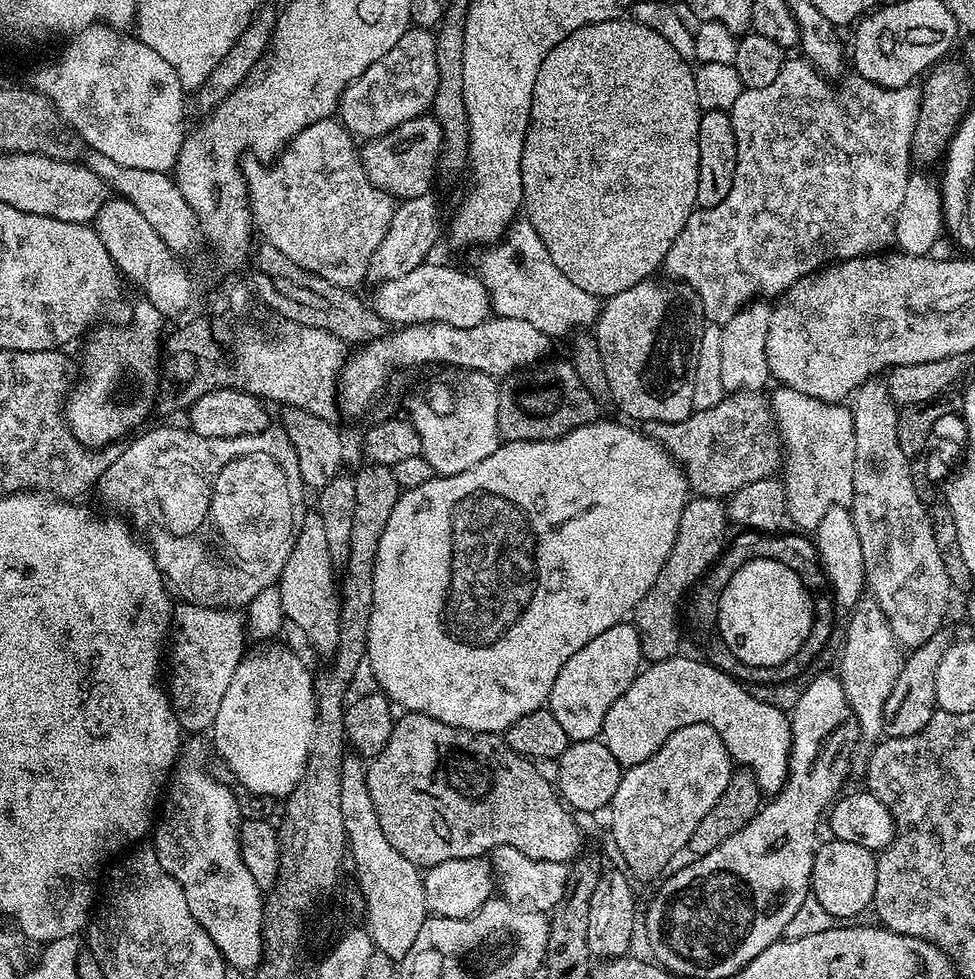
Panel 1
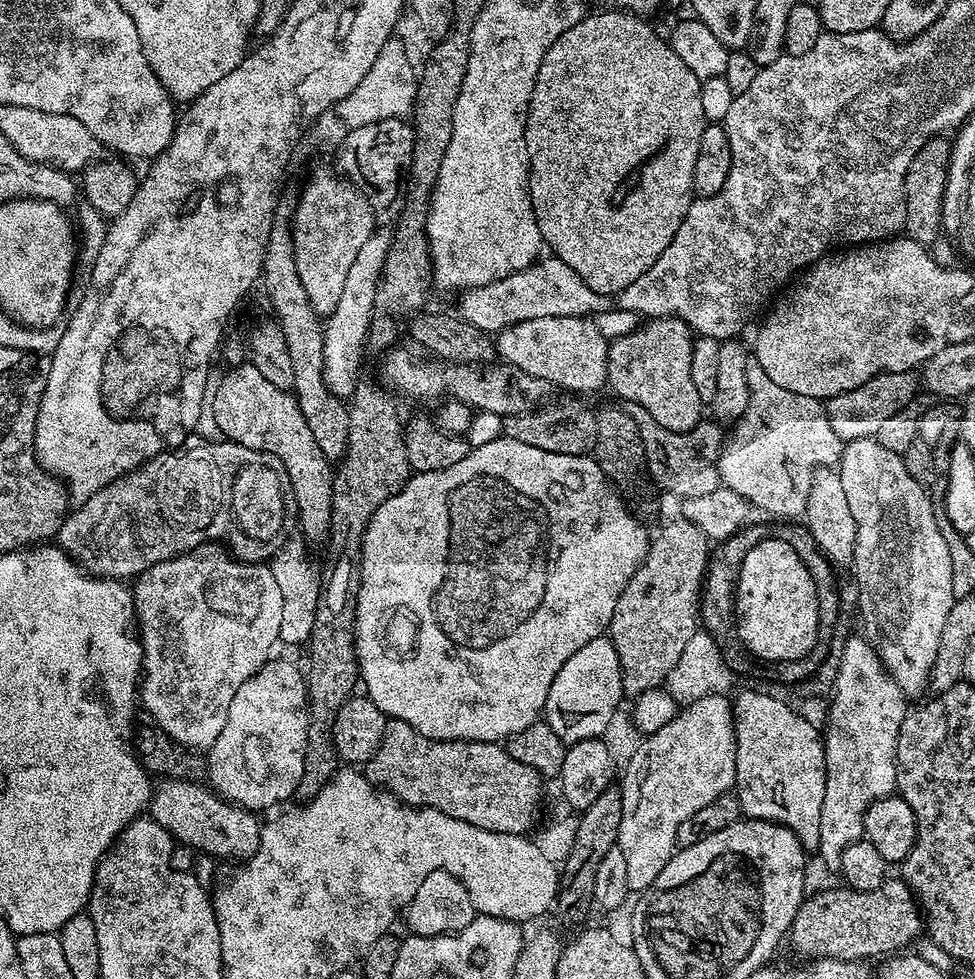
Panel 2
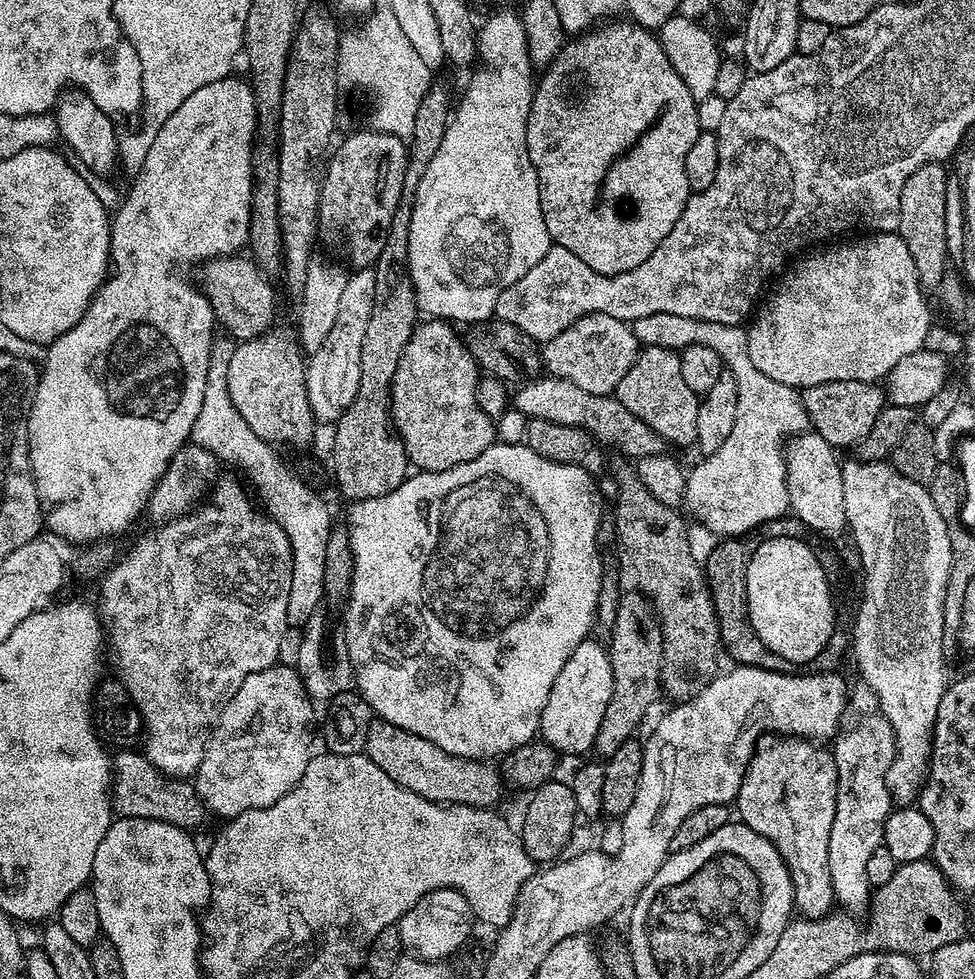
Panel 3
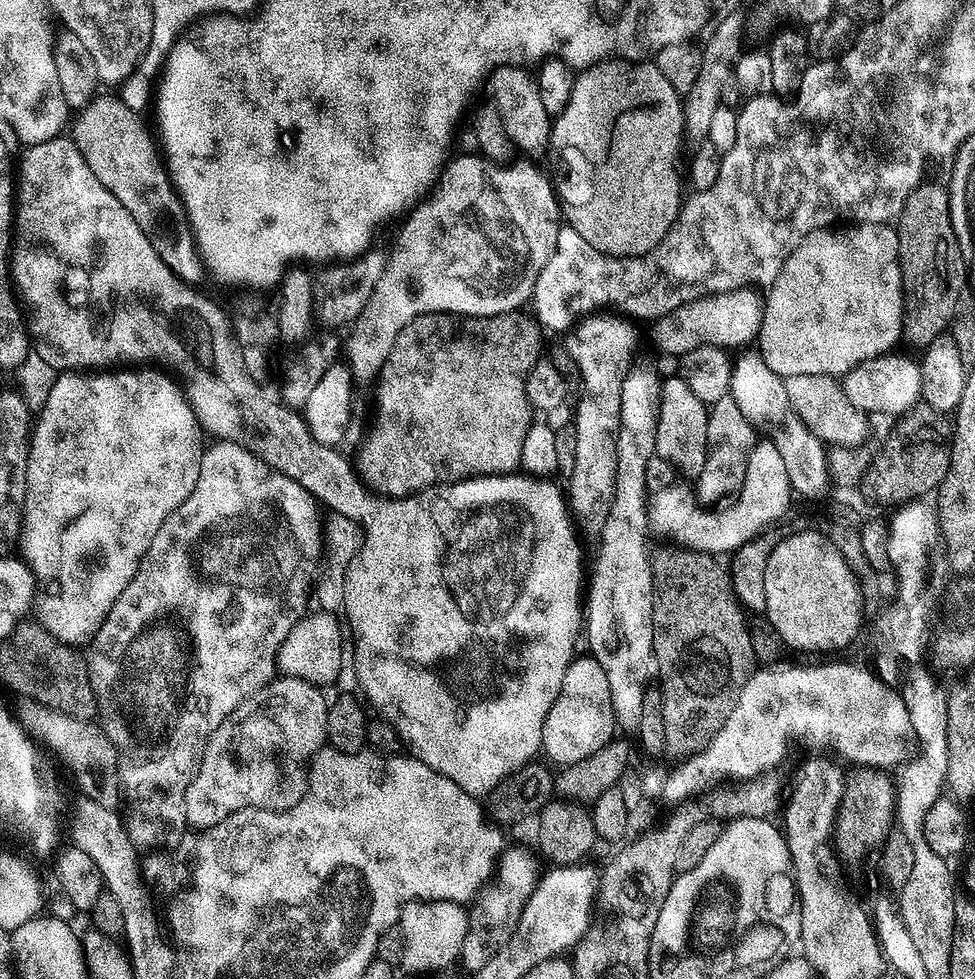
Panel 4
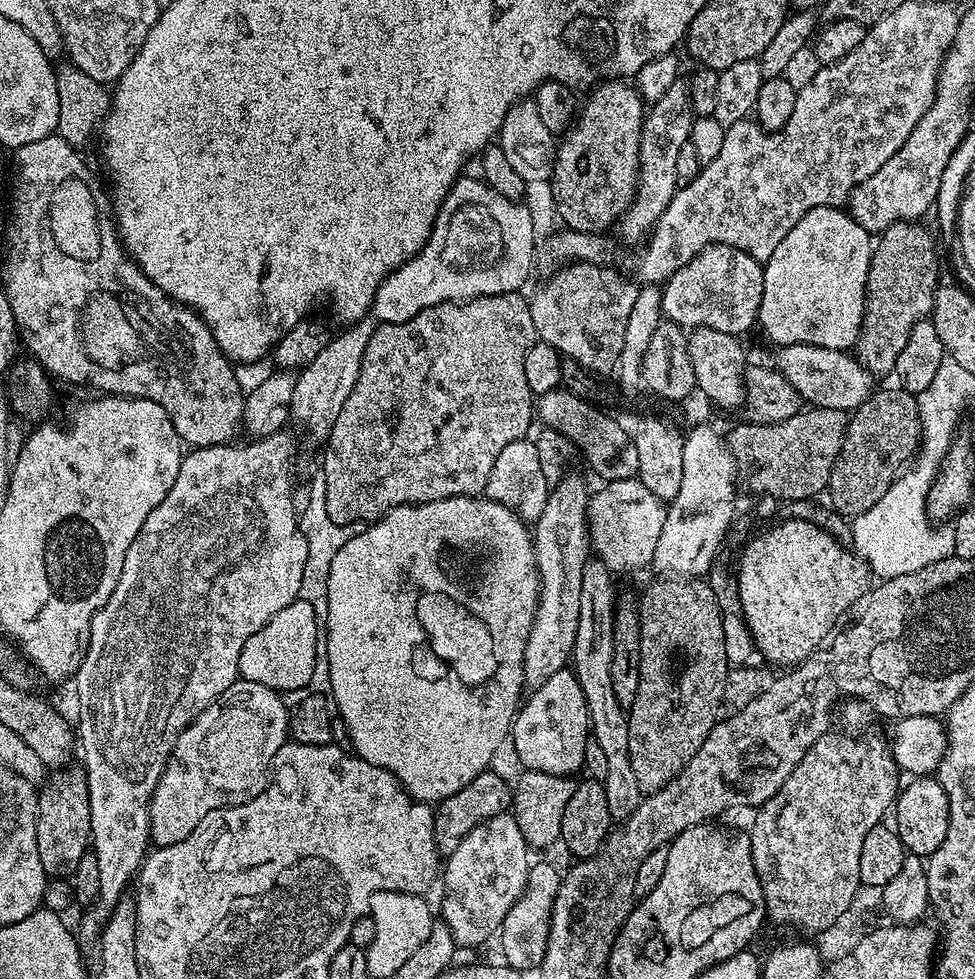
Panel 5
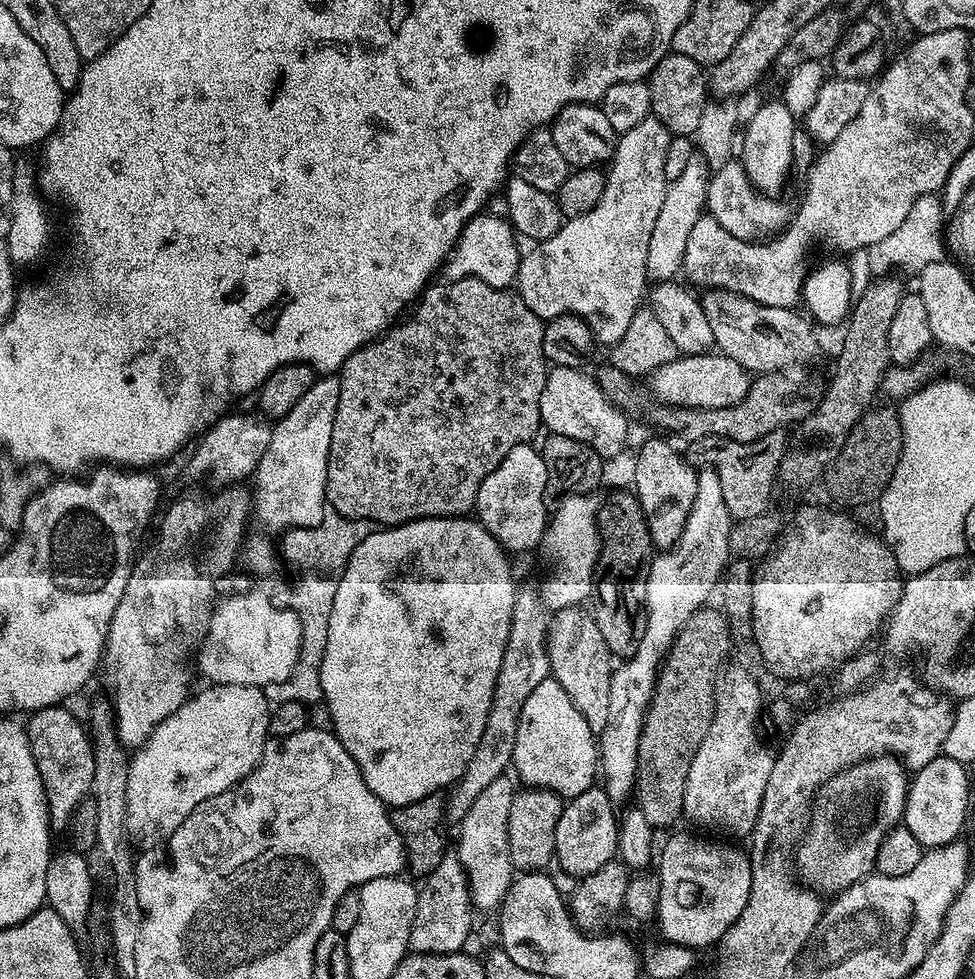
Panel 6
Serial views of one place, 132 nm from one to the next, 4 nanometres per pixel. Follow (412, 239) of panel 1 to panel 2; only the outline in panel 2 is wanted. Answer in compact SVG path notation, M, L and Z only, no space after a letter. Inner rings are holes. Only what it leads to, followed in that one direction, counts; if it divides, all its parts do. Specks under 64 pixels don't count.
M386 228L377 229L358 250L349 273L346 274L345 285L342 286L341 297L334 310L325 319L323 336L323 377L326 386L340 399L349 399L359 383L362 354L366 352L369 322L372 320L374 297L377 293L378 280L381 278L382 266L385 265L386 252L392 241L391 231Z

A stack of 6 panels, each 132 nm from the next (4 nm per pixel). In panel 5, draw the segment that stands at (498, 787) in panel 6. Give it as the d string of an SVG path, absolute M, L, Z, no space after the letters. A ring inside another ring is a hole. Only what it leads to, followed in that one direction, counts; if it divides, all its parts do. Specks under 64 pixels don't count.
M507 812L480 823L466 834L466 838L458 844L457 850L454 850L454 854L447 857L442 868L442 884L444 880L446 894L442 902L444 914L442 920L451 930L457 945L476 946L499 931L505 915L509 913L510 906L521 896L528 884L528 874L532 865L528 855L530 855L530 849L518 827L516 817Z

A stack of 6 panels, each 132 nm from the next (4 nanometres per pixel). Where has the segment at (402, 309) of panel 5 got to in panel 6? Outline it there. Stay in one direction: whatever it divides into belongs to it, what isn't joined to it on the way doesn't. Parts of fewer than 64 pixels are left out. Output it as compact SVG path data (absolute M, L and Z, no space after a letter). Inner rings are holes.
M484 210L470 217L442 265L442 272L448 280L473 276L495 288L509 287L515 281L522 248L516 245L518 236L512 225L503 215L500 216L491 216L488 210ZM324 374L313 379L310 390L290 406L281 420L275 421L270 442L262 454L252 492L252 512L264 528L277 534L298 526L314 526L322 522L325 459L330 458L330 438L334 434L334 414L338 410L340 381Z

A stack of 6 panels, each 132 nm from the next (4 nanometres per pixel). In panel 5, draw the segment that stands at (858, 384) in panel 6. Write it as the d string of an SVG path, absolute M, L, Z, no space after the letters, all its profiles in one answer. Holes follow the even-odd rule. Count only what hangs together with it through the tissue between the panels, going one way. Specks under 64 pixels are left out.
M903 220L897 224L891 224L887 230L879 233L872 250L868 281L864 291L864 317L854 345L854 355L856 361L873 378L880 378L887 372L888 375L895 373L898 354L902 354L902 349L906 346L906 338L910 336L910 330L919 320L931 317L932 314L934 294L942 277L940 277L940 260L936 257L936 240L922 225L923 223L915 220Z

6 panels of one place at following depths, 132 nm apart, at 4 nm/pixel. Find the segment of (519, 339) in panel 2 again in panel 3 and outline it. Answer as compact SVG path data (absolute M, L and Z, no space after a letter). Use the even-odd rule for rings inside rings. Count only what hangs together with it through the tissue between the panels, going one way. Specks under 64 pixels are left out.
M608 314L584 315L542 348L542 362L549 375L573 382L590 394L613 395L640 353L640 343L631 327Z

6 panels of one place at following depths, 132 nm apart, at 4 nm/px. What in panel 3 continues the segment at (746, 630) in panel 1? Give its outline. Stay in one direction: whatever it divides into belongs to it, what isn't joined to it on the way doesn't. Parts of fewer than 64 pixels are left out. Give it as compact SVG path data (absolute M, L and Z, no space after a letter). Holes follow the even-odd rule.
M789 536L765 538L756 547L746 570L746 599L748 617L752 628L762 638L765 649L773 657L788 660L794 666L808 664L824 652L824 647L832 640L836 628L836 608L832 605L833 585L828 583L826 574L808 544L807 539L795 540Z

